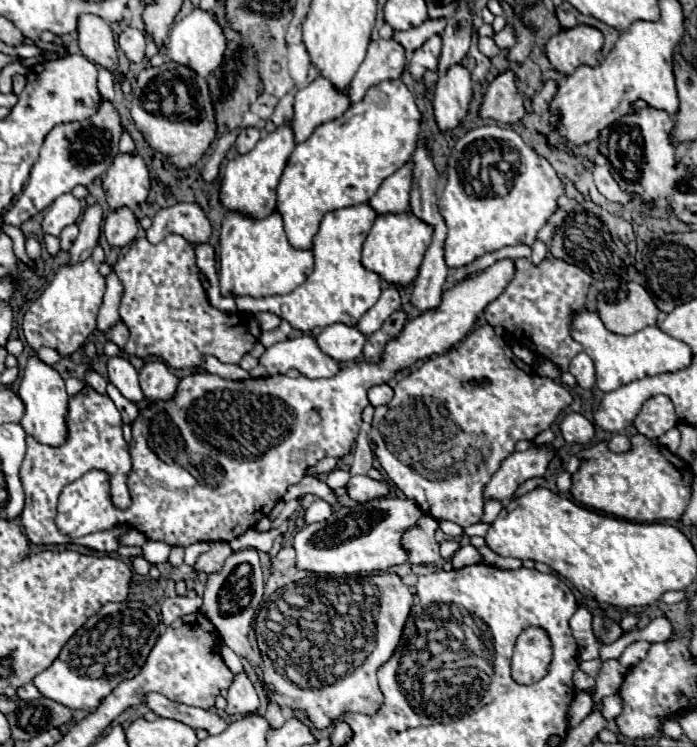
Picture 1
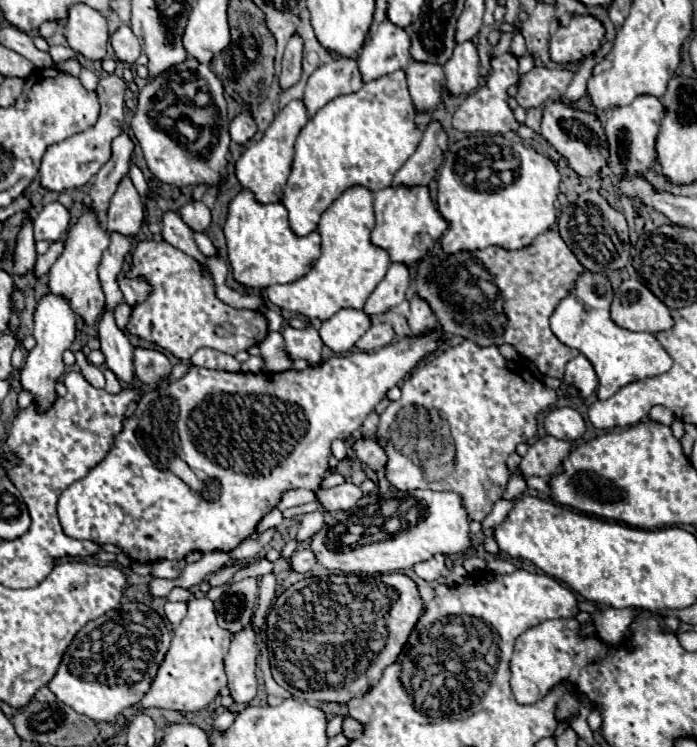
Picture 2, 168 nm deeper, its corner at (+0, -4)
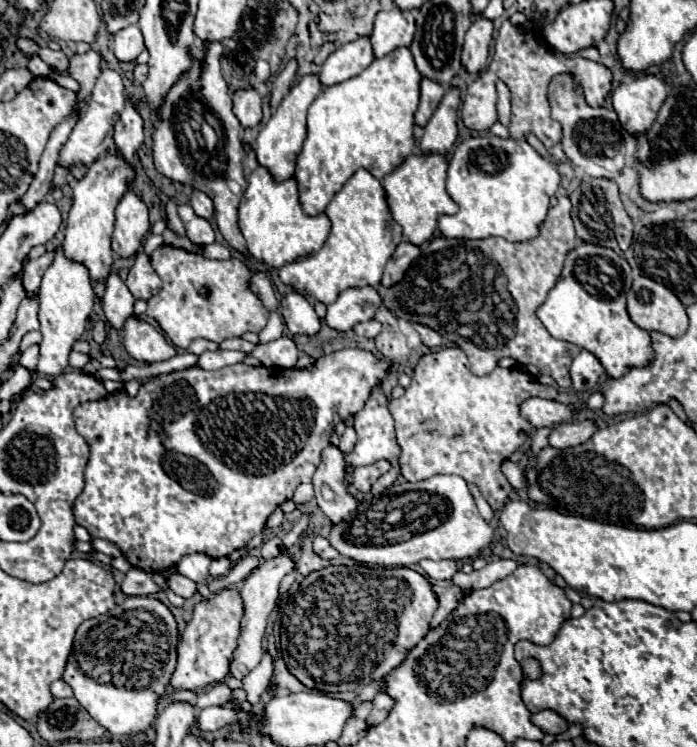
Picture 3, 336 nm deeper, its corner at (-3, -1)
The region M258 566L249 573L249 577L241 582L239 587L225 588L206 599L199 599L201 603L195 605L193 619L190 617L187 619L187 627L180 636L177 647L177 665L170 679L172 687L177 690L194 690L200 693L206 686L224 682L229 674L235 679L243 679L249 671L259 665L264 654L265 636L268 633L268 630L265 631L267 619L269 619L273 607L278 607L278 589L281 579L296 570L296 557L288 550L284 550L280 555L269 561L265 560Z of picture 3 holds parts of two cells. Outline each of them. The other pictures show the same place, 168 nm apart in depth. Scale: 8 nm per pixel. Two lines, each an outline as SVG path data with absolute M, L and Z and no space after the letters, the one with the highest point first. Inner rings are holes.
M284 550L280 555L269 559L269 561L265 560L258 566L239 585L240 594L243 599L244 614L241 620L238 647L232 656L230 666L230 675L239 680L243 679L254 667L257 667L262 659L265 636L268 633L268 630L265 631L267 619L269 619L273 607L278 607L278 589L281 579L296 570L296 557L288 550Z
M239 587L225 588L208 598L199 599L193 619L187 619L187 627L180 636L177 647L177 665L170 679L175 689L202 692L206 686L224 682L230 674L232 656L238 647L241 620L244 614L243 599Z

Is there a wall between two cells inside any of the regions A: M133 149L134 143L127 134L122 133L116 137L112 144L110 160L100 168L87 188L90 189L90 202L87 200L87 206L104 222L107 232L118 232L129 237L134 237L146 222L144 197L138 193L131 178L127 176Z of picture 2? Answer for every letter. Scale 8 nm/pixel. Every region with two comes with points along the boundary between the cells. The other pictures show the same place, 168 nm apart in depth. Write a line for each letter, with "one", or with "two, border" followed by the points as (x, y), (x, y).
A: two, border (126, 176), (117, 184), (115, 192), (109, 200), (104, 221)

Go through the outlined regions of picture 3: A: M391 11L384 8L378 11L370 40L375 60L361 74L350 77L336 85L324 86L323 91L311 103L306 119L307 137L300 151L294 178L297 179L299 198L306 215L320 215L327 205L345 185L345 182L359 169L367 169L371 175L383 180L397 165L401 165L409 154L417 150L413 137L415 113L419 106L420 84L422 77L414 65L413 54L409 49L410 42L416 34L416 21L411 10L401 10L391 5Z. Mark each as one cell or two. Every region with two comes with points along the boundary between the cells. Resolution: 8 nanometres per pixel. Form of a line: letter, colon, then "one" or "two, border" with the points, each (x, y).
A: two, border (408, 48), (405, 45), (399, 45), (383, 56), (376, 58)

